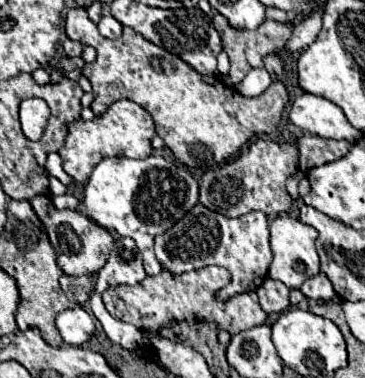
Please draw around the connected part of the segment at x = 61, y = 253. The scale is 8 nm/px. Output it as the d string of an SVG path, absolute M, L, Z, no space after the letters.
M46 195L32 197L30 205L32 205L34 213L38 215L38 219L44 223L48 239L54 245L56 255L58 255L58 267L66 275L74 275L74 277L78 277L78 275L92 275L92 273L98 273L106 265L106 259L108 259L110 249L114 245L114 237L104 227L98 227L96 223L90 223L90 219L86 219L78 211L70 211L70 209L58 211L48 201Z

